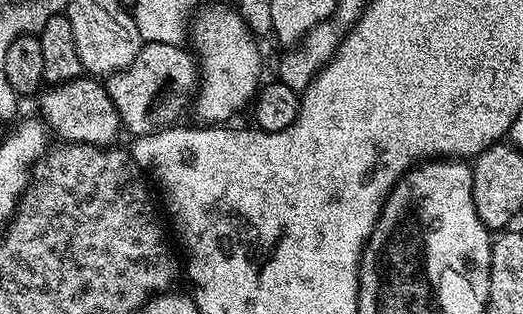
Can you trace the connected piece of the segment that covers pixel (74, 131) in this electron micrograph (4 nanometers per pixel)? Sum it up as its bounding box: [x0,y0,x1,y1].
[39,77,122,148]

